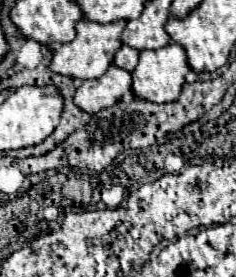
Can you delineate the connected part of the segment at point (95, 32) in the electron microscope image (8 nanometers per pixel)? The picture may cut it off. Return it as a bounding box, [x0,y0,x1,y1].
[50,21,126,79]

